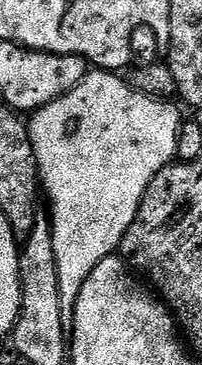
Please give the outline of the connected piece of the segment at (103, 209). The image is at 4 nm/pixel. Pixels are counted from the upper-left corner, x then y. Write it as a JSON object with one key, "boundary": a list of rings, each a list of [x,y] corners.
{"boundary":[[[94,68],[84,76],[84,80],[80,80],[80,84],[76,84],[76,88],[72,88],[72,92],[68,92],[54,100],[52,104],[33,111],[29,115],[28,129],[34,155],[38,161],[40,186],[44,191],[45,197],[46,194],[50,197],[48,217],[50,227],[52,228],[52,248],[56,248],[56,276],[60,276],[60,316],[62,317],[62,327],[67,332],[74,329],[74,309],[76,308],[76,300],[80,296],[80,288],[84,288],[84,280],[88,280],[92,268],[96,268],[96,264],[100,264],[100,260],[111,257],[121,247],[128,228],[136,220],[138,209],[148,192],[148,188],[152,184],[152,180],[161,170],[166,169],[167,166],[171,165],[178,158],[178,137],[181,134],[184,118],[178,115],[176,107],[170,105],[174,104],[171,104],[169,101],[152,100],[148,96],[136,92],[130,87],[129,81],[117,73]]]}

